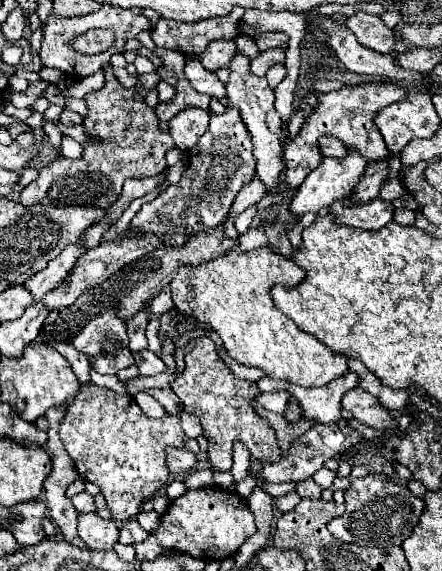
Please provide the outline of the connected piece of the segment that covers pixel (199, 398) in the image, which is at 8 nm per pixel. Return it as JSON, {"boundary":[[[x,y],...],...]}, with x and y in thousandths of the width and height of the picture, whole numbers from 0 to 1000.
{"boundary":[[[473,590],[441,594],[441,608],[419,622],[419,650],[405,664],[387,671],[387,681],[410,699],[414,716],[450,730],[459,762],[473,772],[468,797],[482,821],[523,821],[527,772],[550,772],[568,790],[568,804],[595,804],[609,811],[622,811],[631,804],[636,786],[627,779],[618,748],[568,709],[568,702],[577,702],[577,695],[590,688],[581,671],[536,664],[500,632],[500,625],[486,615],[486,601]]]}

